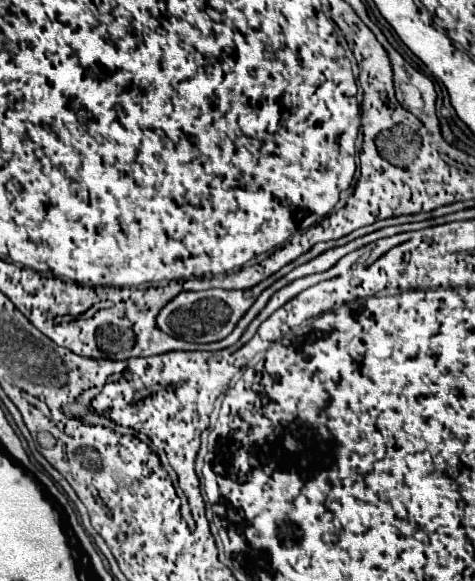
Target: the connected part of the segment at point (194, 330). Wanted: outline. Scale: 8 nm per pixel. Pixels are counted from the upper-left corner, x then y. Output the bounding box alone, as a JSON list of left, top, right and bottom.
[156,281,272,343]

